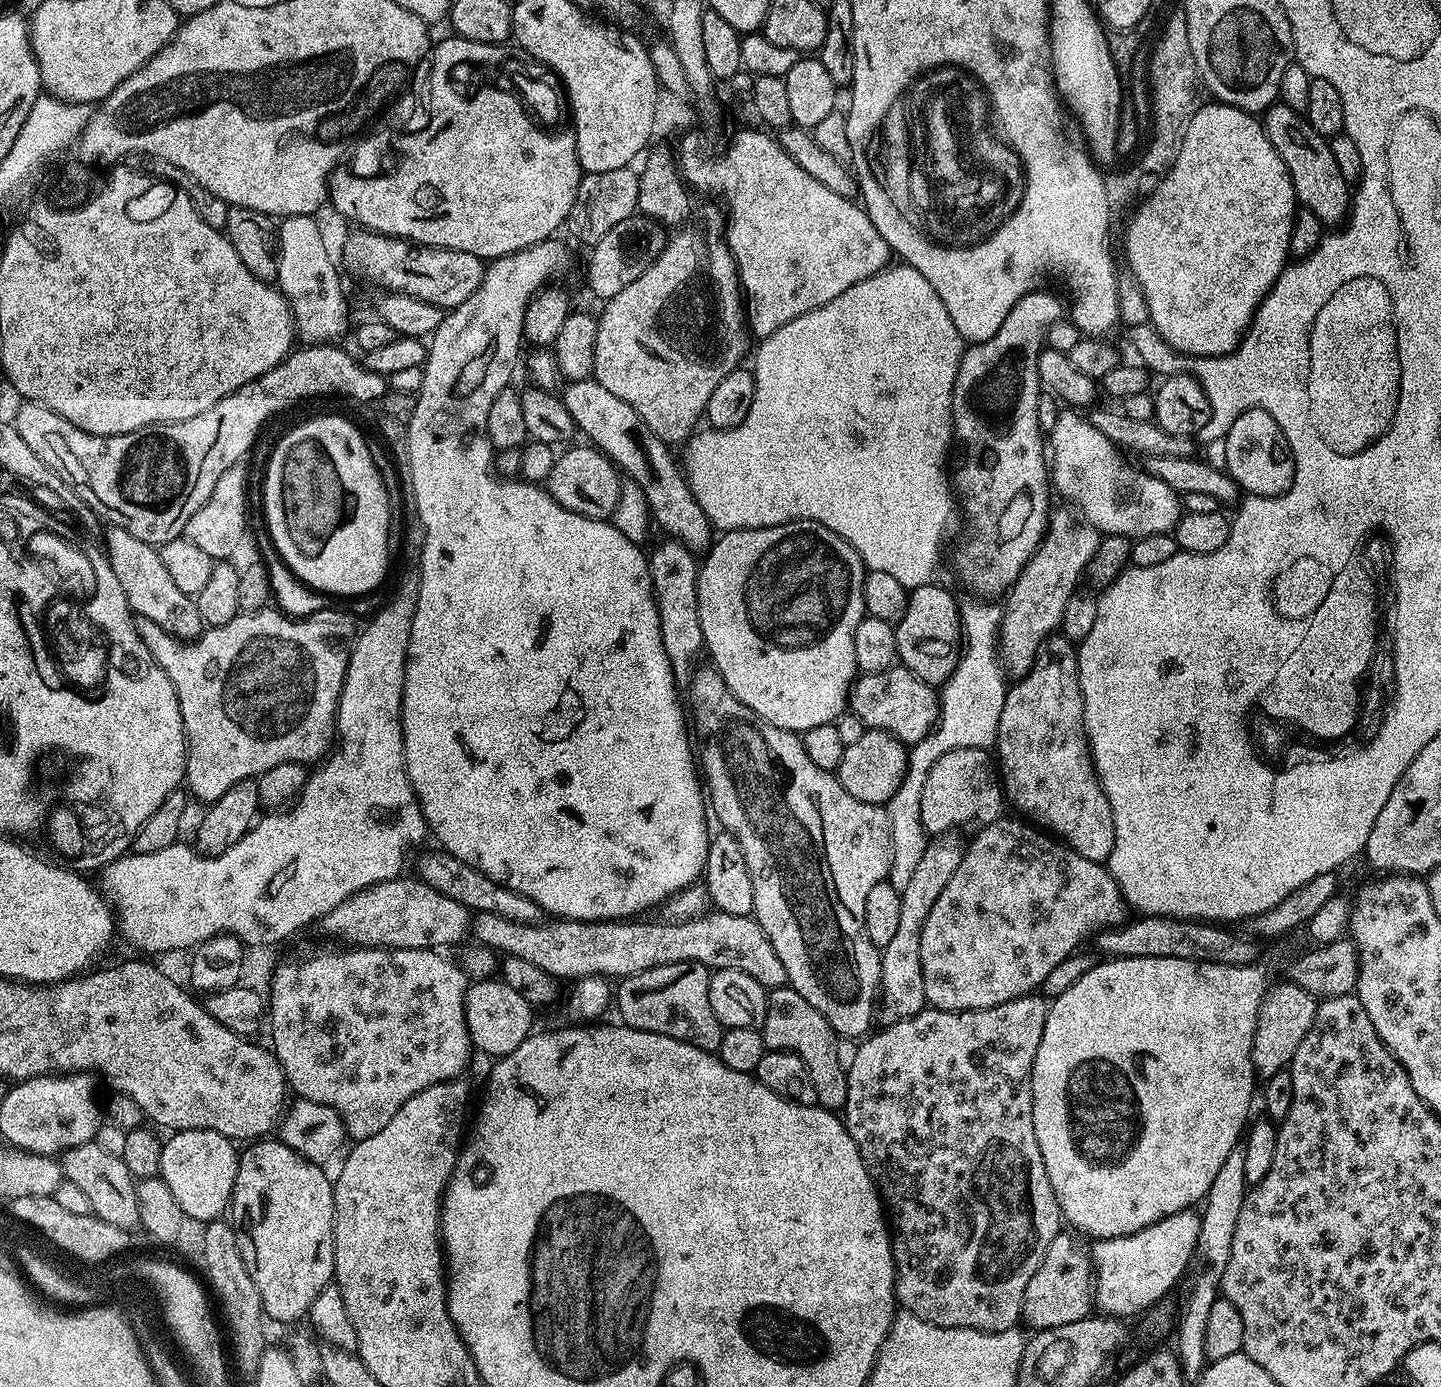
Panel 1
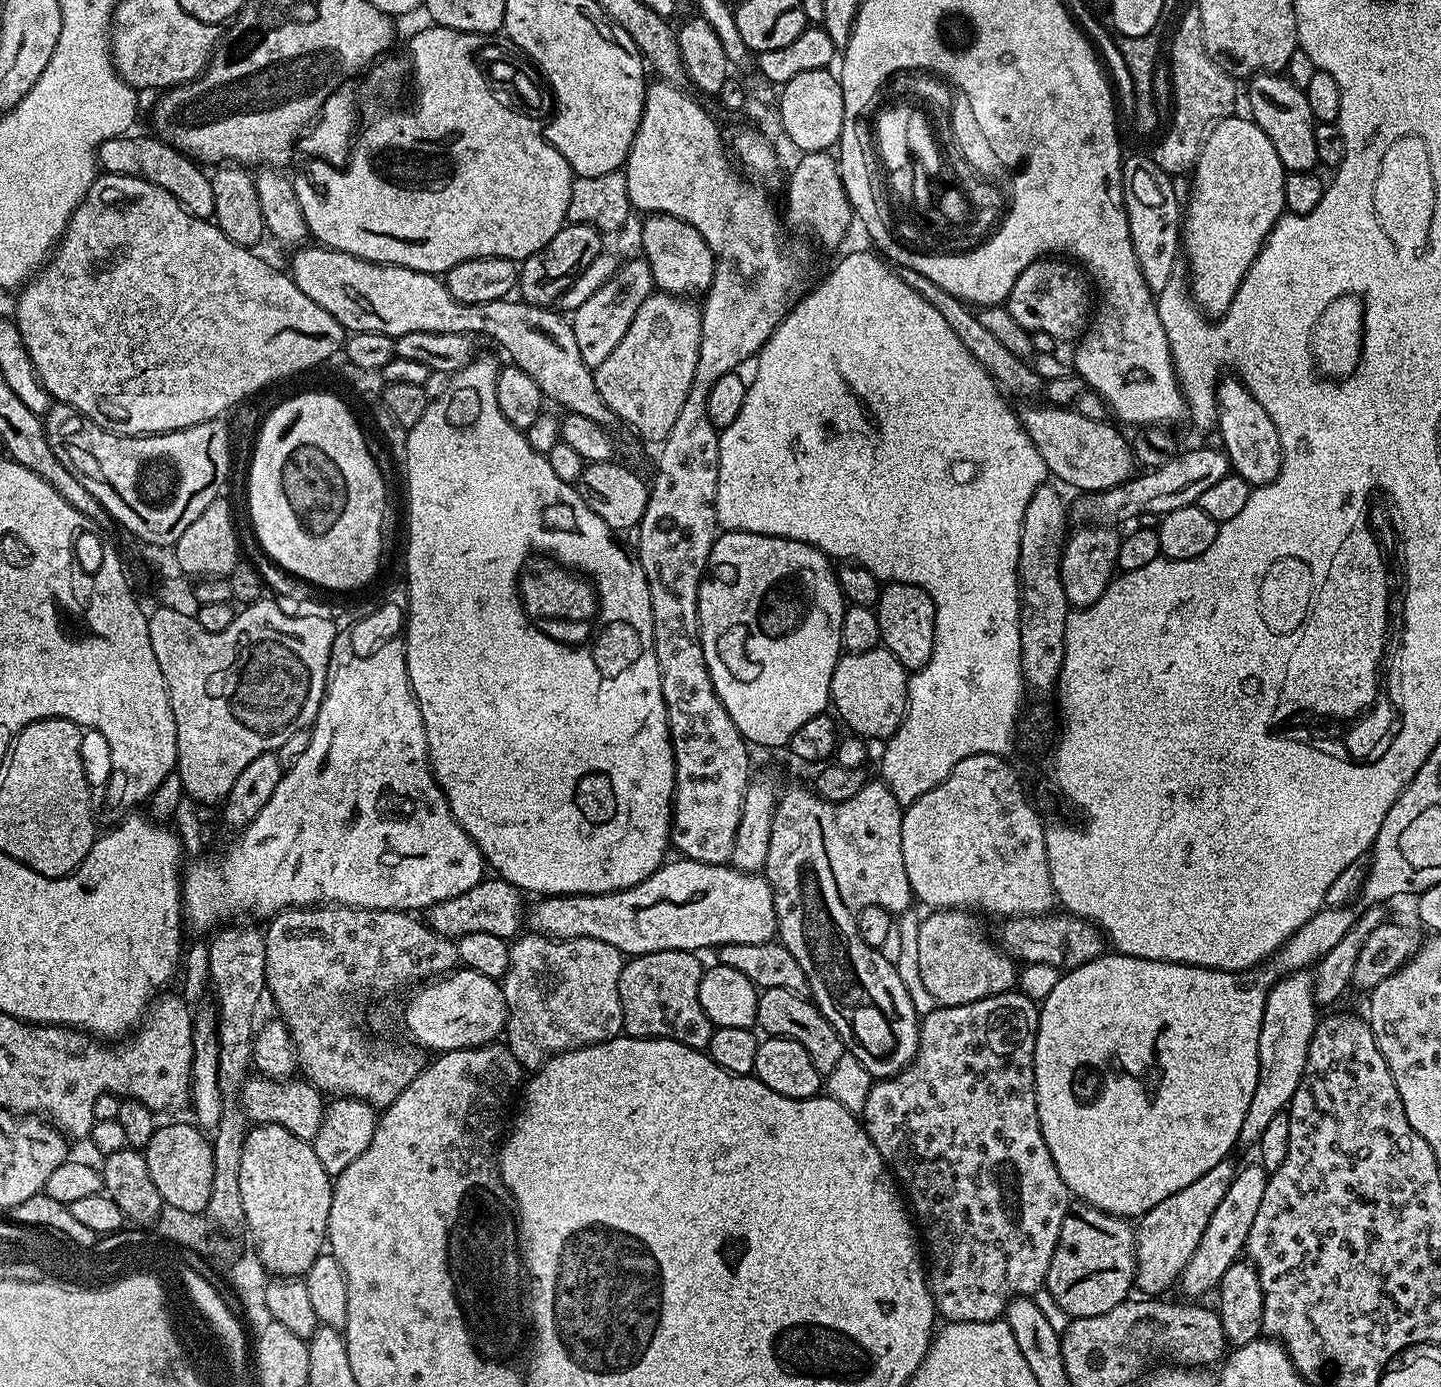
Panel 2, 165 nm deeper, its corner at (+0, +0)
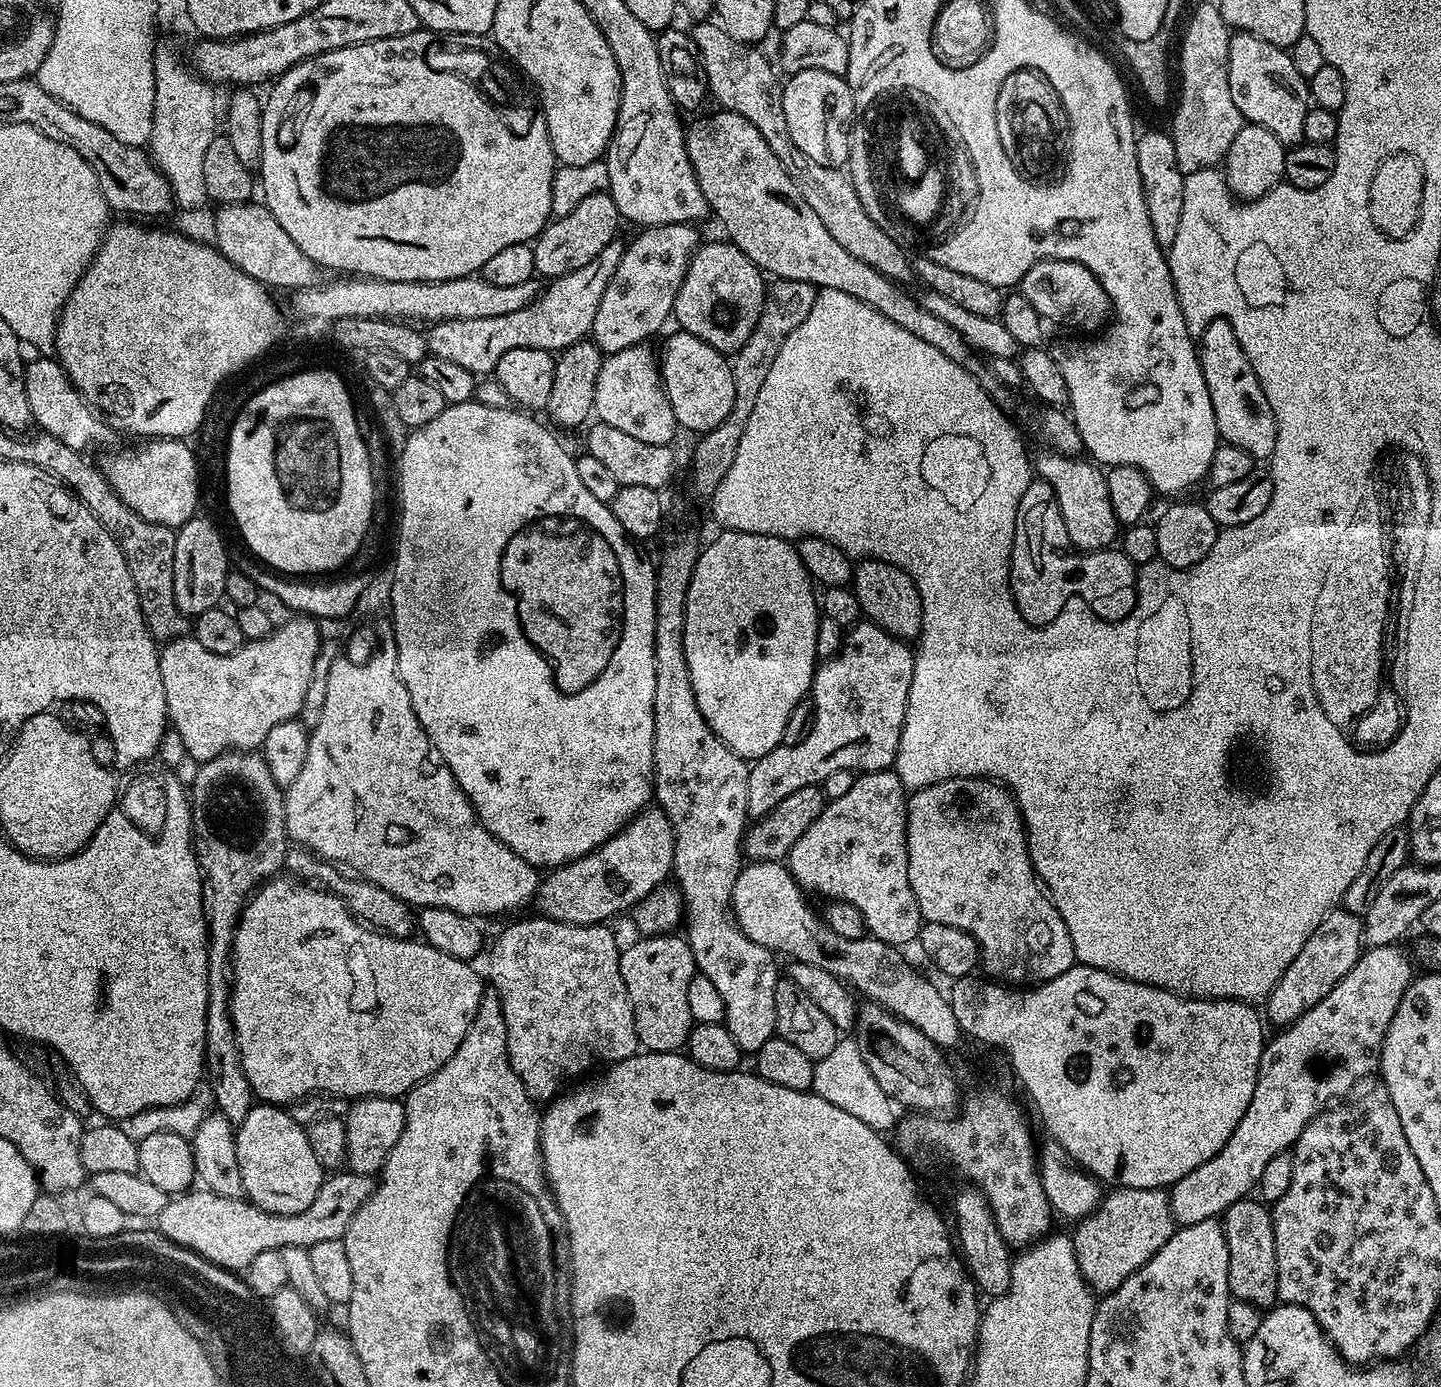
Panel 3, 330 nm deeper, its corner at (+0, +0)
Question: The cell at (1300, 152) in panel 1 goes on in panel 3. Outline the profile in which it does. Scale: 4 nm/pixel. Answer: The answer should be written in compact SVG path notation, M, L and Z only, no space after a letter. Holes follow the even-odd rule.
M1237 31L1228 45L1230 98L1234 98L1234 106L1238 106L1245 121L1270 130L1270 134L1274 134L1274 138L1285 146L1301 143L1304 140L1302 125L1310 107L1310 97L1308 81L1298 74L1298 70L1294 70L1291 55L1250 32Z

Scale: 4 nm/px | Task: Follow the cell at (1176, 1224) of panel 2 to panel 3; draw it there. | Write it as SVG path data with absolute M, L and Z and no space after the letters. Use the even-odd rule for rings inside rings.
M1396 944L1368 948L1350 970L1350 974L1346 974L1346 978L1342 978L1342 982L1338 982L1338 986L1334 986L1334 990L1330 990L1330 994L1326 994L1326 998L1322 998L1318 1006L1306 1010L1306 1014L1302 1014L1302 1018L1298 1018L1294 1023L1281 1027L1277 1031L1280 1033L1265 1043L1260 1059L1258 1082L1254 1086L1254 1098L1250 1098L1250 1106L1246 1106L1242 1122L1238 1122L1226 1146L1222 1146L1222 1150L1218 1150L1218 1154L1214 1154L1210 1162L1202 1162L1198 1170L1190 1170L1186 1178L1171 1185L1172 1216L1177 1225L1215 1220L1231 1204L1245 1199L1251 1193L1248 1191L1257 1187L1262 1178L1262 1170L1266 1170L1266 1162L1270 1162L1274 1154L1289 1151L1302 1134L1302 1130L1306 1130L1308 1123L1317 1114L1333 1102L1347 1097L1347 1092L1359 1080L1366 1079L1371 1072L1375 1073L1379 1069L1380 1051L1384 1045L1386 1030L1402 1002L1405 990L1414 979L1413 961L1405 949L1404 952Z

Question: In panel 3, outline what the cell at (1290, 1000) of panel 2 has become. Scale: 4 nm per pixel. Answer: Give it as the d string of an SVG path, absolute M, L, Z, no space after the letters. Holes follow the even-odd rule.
M1337 906L1329 912L1327 918L1306 938L1306 946L1298 950L1298 958L1286 966L1286 974L1278 978L1274 990L1266 997L1268 1004L1267 1019L1273 1020L1276 1026L1287 1026L1294 1023L1306 1010L1318 1006L1346 974L1350 974L1353 966L1360 961L1362 953L1365 951L1364 943L1364 921L1359 915L1350 913L1343 906Z

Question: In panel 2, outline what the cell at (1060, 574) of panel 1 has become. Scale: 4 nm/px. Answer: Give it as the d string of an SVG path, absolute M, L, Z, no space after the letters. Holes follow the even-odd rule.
M1194 448L1183 452L1173 456L1170 462L1164 463L1162 467L1139 473L1126 483L1112 487L1110 491L1093 493L1094 503L1086 503L1085 512L1100 519L1097 521L1112 526L1142 514L1158 518L1173 510L1181 509L1182 506L1195 504L1203 491L1230 474L1231 464L1227 453L1221 449Z

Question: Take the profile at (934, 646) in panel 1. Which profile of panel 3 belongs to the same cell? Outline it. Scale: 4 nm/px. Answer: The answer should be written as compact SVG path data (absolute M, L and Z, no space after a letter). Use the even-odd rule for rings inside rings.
M861 559L855 565L850 587L856 593L861 613L896 639L912 642L924 631L920 591L903 568L881 560Z

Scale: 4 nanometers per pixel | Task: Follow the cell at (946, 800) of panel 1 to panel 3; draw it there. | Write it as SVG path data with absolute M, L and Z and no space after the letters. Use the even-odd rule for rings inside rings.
M963 776L950 778L925 788L915 789L908 796L908 877L914 890L914 898L920 907L921 917L927 922L942 922L942 926L958 926L966 930L978 942L980 947L980 964L989 972L989 977L1000 982L1011 982L1016 986L1035 986L1046 980L1058 978L1077 963L1074 946L1070 942L1070 930L1062 922L1062 914L1046 895L1036 871L1032 869L1032 859L1028 853L1028 834L1024 831L1024 819L1020 817L1020 808L1005 785L982 776Z

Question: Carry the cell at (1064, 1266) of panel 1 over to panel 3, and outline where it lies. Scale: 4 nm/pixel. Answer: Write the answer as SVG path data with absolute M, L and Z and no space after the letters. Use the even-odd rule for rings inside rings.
M1117 1187L1109 1192L1112 1193L1109 1196L1107 1193L1101 1199L1095 1212L1079 1221L1075 1225L1076 1232L1071 1233L1080 1273L1084 1275L1084 1281L1088 1287L1096 1294L1107 1294L1113 1292L1118 1286L1122 1286L1122 1282L1126 1282L1130 1274L1134 1274L1143 1264L1150 1262L1150 1258L1154 1258L1154 1254L1158 1254L1158 1250L1166 1246L1166 1242L1174 1235L1178 1227L1172 1216L1172 1201L1165 1189Z

